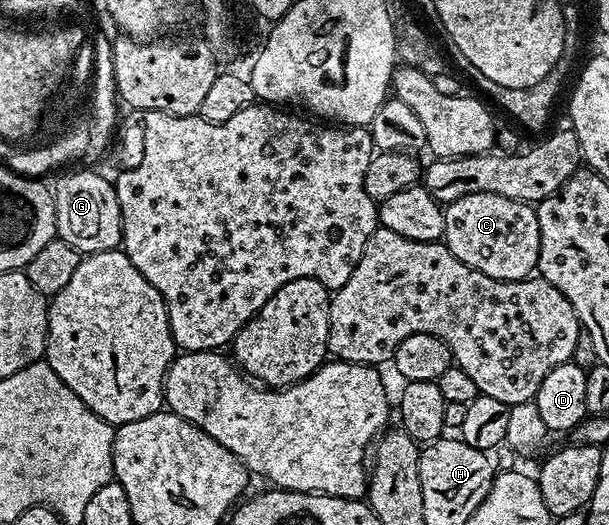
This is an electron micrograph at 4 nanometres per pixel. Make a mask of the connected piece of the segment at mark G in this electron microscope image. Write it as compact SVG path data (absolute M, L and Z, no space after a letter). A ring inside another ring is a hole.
M72 168L54 185L56 200L56 233L81 255L115 250L122 242L122 216L118 208L116 187L92 168ZM88 169L88 170L80 170Z

